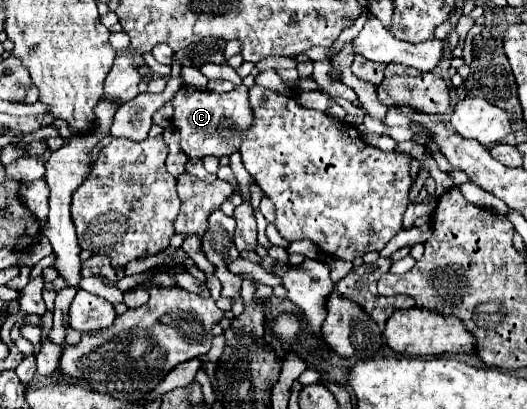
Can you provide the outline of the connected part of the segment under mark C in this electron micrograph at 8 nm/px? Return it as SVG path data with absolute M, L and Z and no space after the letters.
M240 85L232 93L212 93L212 91L192 91L182 87L174 99L174 117L172 123L180 131L182 149L190 159L200 159L206 155L232 155L240 149L242 135L252 123L252 109L248 107L248 87Z

